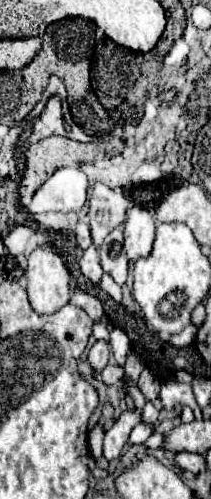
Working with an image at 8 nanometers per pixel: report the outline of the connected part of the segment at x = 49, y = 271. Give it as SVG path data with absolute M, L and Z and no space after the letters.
M36 249L28 257L28 299L38 315L52 315L71 298L71 275L54 251Z

